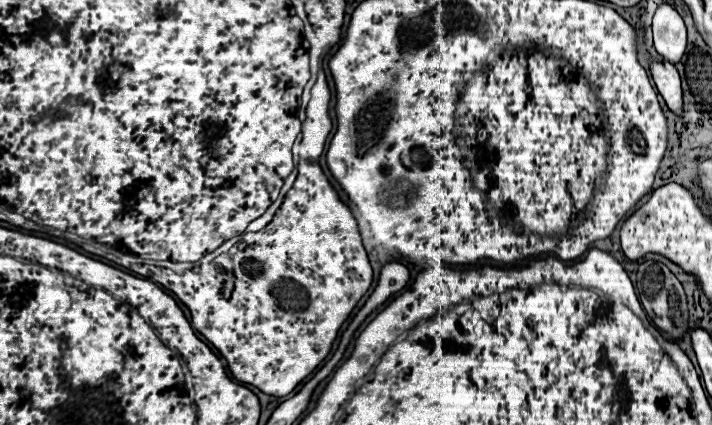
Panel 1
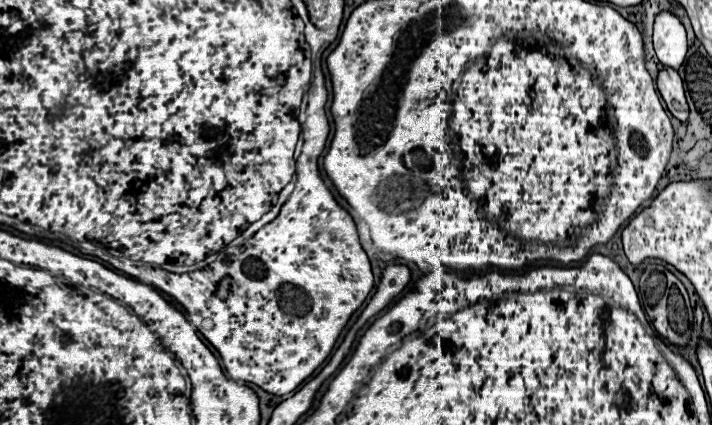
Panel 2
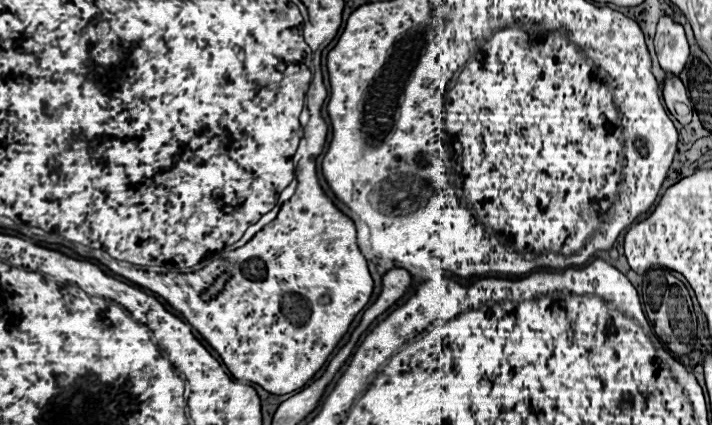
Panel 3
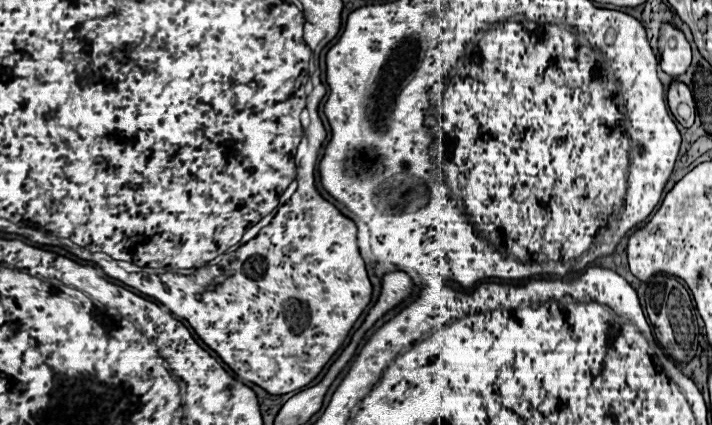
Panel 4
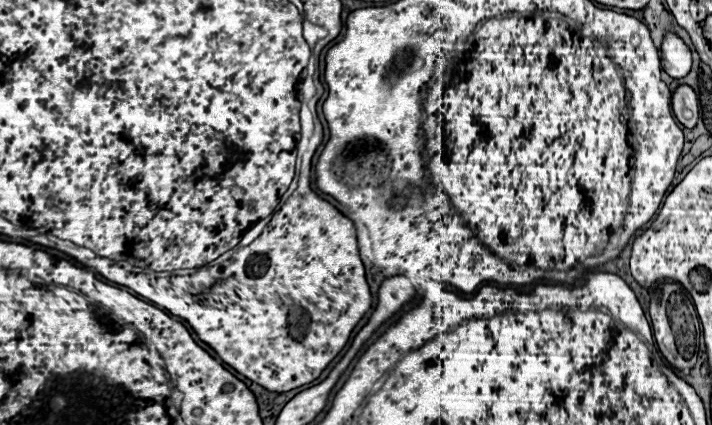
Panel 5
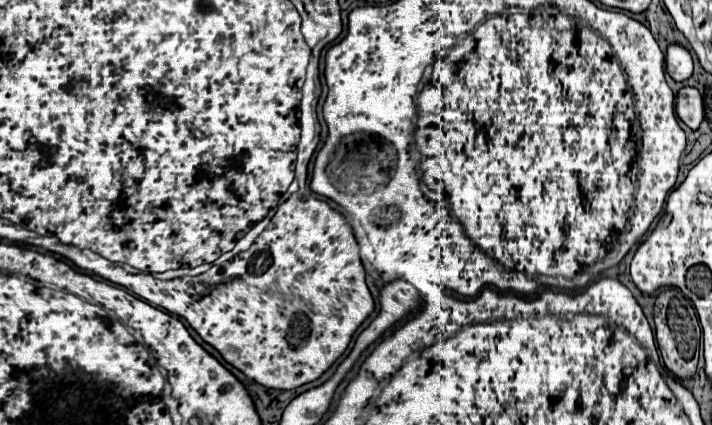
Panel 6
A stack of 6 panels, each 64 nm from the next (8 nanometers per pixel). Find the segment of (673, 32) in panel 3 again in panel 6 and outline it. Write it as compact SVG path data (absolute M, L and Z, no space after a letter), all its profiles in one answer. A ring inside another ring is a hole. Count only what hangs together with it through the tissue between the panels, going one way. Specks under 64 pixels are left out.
M678 44L668 46L666 50L666 72L676 80L684 82L692 76L692 56Z

